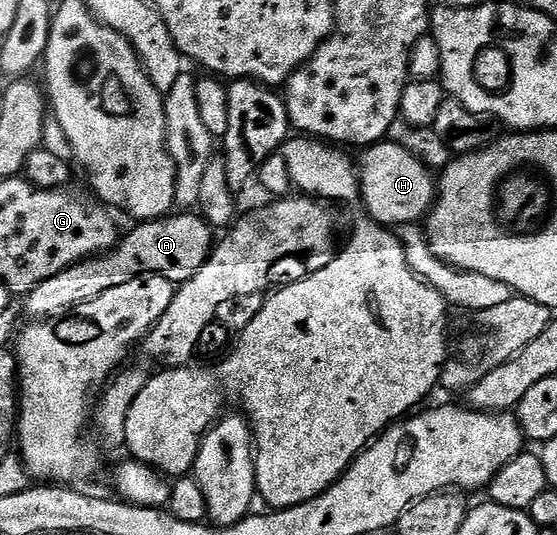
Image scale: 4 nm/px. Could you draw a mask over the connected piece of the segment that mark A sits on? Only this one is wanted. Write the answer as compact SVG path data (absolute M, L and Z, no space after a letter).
M168 214L161 220L136 223L135 229L128 236L126 233L108 252L69 266L61 270L61 274L53 274L53 278L38 284L32 292L26 293L28 314L39 322L62 317L77 306L97 298L97 294L105 294L105 290L129 282L134 276L157 274L169 278L176 286L193 278L193 274L201 270L201 266L211 255L213 229L202 215L175 215Z

